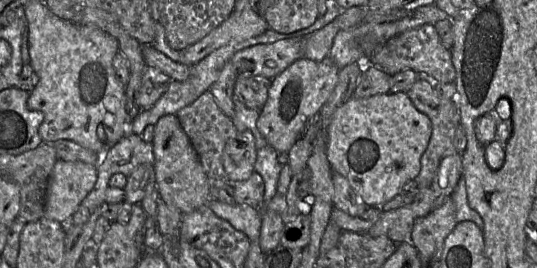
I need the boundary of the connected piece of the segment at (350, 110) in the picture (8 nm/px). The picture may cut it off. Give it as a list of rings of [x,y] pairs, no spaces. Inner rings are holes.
[[[405,92],[377,94],[366,98],[353,96],[334,112],[327,128],[327,159],[334,173],[344,176],[368,207],[381,207],[420,173],[421,157],[428,146],[431,133],[431,120],[416,109]]]

